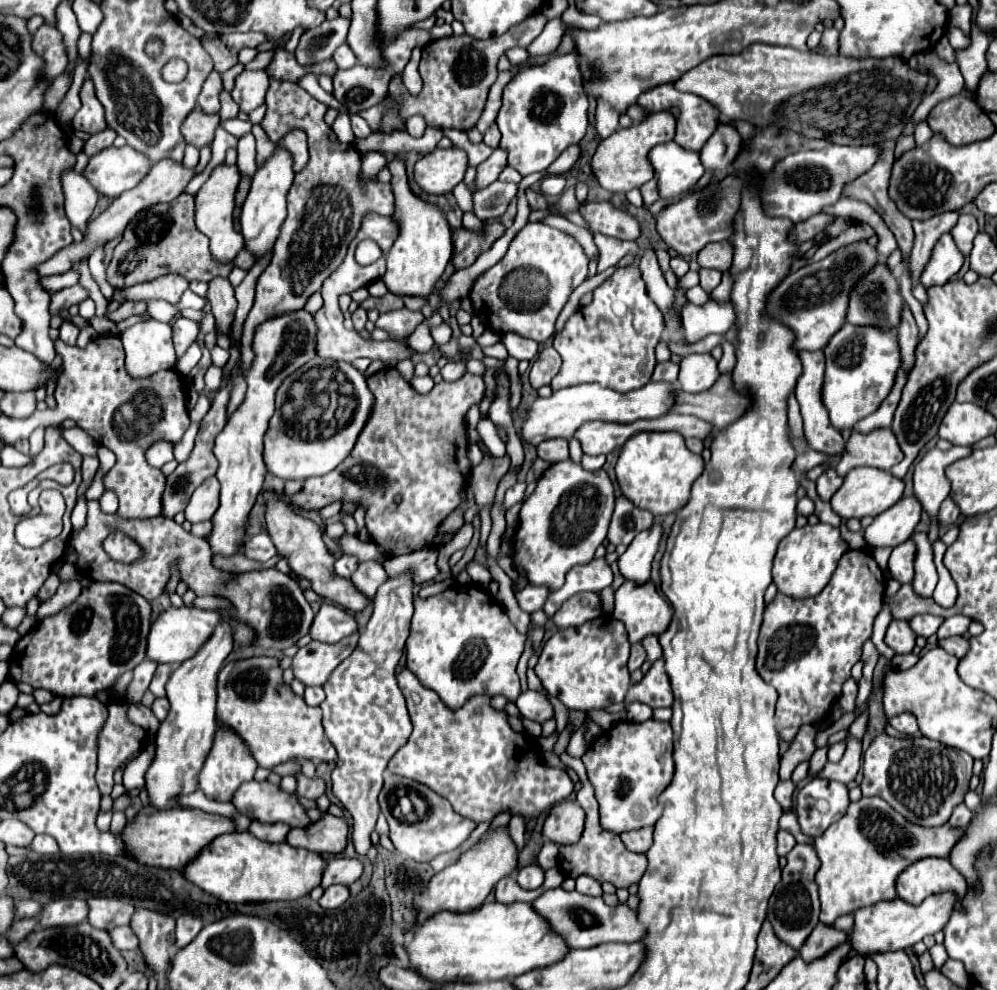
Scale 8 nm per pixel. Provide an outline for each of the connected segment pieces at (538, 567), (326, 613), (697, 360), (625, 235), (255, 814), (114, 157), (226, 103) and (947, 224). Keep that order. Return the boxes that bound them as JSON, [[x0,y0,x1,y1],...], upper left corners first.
[[513,460,615,592],[309,602,357,644],[679,354,719,394],[579,202,639,240],[231,780,309,828],[85,146,153,198],[219,88,237,120],[909,212,959,282]]

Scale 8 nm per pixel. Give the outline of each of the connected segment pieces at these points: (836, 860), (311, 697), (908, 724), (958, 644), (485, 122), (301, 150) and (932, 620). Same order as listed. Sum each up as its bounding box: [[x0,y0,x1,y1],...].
[[815,796,963,924],[303,688,325,706],[889,712,919,734],[939,636,969,658],[477,72,511,134],[279,130,309,172],[909,614,943,638]]

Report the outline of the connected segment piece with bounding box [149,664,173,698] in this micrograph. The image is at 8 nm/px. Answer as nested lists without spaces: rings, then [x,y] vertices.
[[[159,664],[159,666],[157,666],[157,672],[155,672],[153,682],[151,682],[151,686],[149,686],[149,690],[151,690],[157,698],[163,698],[163,696],[165,696],[165,684],[167,684],[171,672],[173,672],[171,664]]]

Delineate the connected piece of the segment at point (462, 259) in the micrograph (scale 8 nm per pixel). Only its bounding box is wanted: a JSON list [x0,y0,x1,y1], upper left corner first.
[451,222,505,270]

